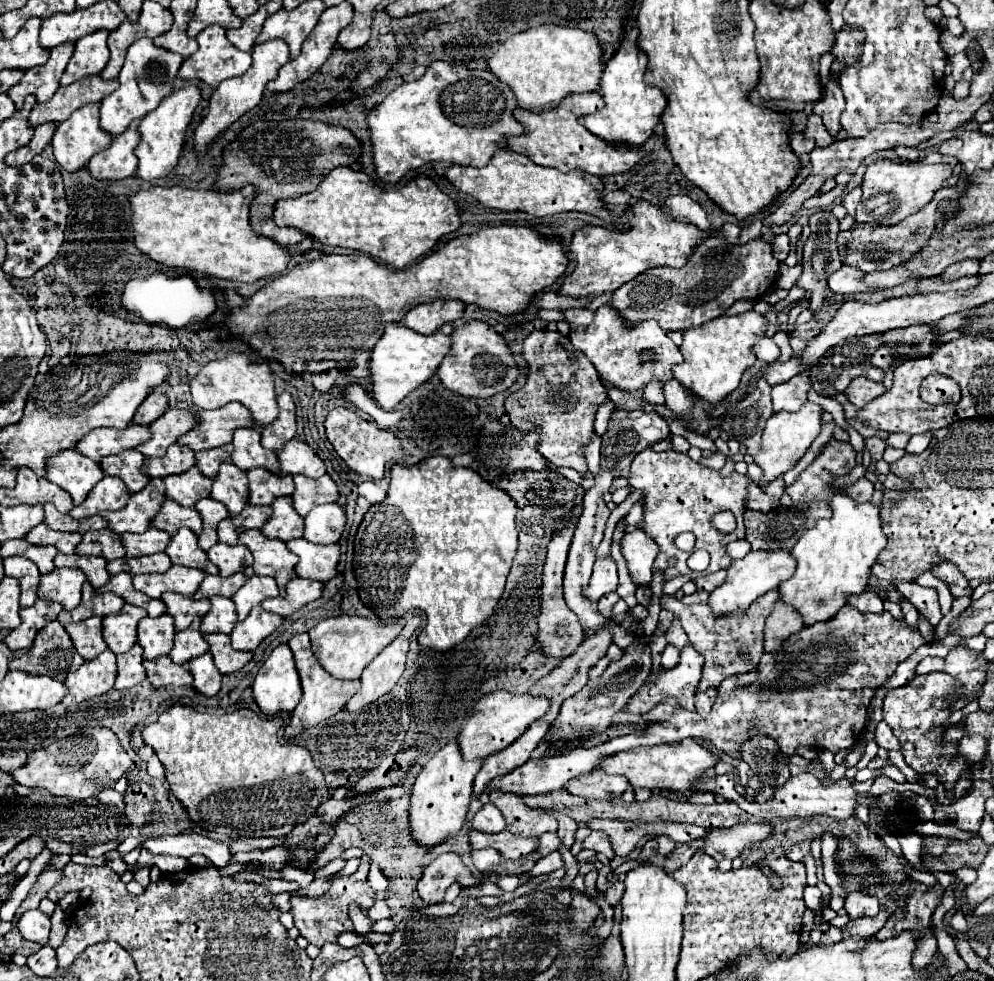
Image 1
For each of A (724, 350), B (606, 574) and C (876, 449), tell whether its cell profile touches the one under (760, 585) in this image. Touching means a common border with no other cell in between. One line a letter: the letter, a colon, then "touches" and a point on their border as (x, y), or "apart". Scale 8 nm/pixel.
A: apart
B: apart
C: apart

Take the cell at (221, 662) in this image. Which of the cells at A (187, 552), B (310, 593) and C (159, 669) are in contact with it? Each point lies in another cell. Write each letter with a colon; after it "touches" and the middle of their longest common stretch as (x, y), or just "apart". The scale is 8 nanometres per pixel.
A: apart
B: apart
C: apart

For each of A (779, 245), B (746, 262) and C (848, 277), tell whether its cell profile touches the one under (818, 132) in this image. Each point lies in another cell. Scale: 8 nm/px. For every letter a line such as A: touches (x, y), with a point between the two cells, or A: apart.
A: apart
B: apart
C: apart

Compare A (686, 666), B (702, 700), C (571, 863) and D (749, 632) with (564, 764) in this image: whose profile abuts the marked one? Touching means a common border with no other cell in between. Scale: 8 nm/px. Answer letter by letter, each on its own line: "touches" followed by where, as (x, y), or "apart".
A: touches (687, 708)
B: touches (711, 707)
C: apart
D: touches (742, 673)

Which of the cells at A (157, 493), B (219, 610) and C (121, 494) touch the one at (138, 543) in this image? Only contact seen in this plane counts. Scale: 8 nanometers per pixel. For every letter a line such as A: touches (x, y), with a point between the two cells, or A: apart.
A: touches (136, 532)
B: apart
C: apart

